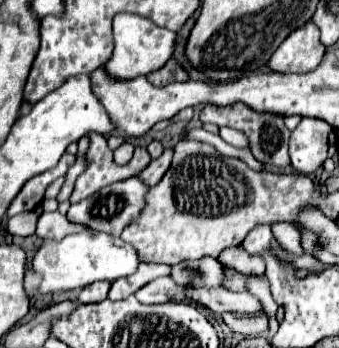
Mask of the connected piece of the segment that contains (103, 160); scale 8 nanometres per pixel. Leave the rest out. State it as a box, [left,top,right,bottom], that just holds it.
[69,133,151,203]

